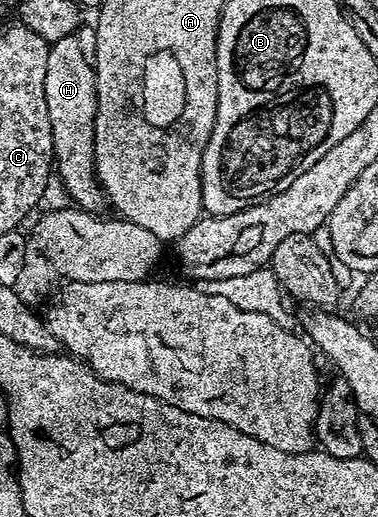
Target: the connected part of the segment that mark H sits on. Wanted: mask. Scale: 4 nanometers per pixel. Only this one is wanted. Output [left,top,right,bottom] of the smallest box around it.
[45,35,105,212]

